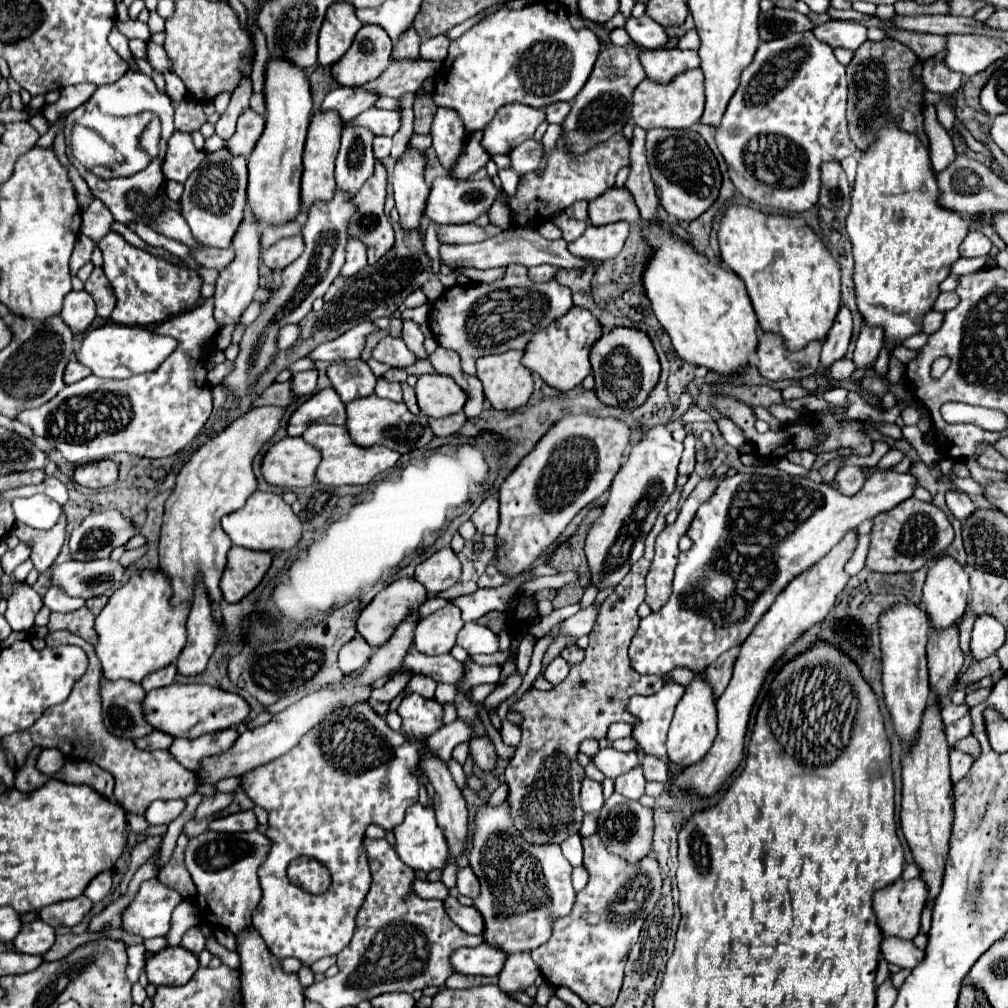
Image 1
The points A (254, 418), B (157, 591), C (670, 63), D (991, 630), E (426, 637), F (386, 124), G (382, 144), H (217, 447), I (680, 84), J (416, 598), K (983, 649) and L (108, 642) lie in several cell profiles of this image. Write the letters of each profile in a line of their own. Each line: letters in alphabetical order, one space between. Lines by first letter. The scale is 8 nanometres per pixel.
A H
B L
C
D K
E
F
G
I
J

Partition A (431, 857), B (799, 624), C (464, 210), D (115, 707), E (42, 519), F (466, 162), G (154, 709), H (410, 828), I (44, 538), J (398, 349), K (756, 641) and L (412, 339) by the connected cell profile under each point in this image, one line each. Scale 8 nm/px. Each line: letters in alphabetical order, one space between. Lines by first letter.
A H
B K
C
D
E
F
G
I
J
L

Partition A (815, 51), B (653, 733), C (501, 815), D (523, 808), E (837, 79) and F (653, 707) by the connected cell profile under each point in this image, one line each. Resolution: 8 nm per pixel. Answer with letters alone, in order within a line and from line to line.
A E
B F
C
D

